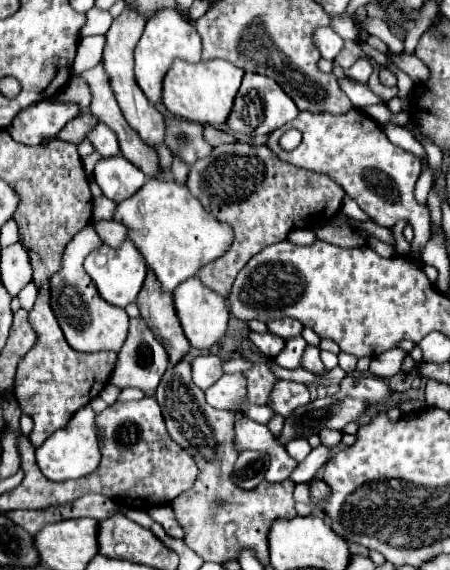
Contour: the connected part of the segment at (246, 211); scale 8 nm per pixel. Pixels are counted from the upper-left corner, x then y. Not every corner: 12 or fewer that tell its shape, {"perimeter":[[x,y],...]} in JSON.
{"perimeter":[[225,143],[187,189],[233,227],[197,273],[229,295],[253,255],[341,211],[329,177]]}

